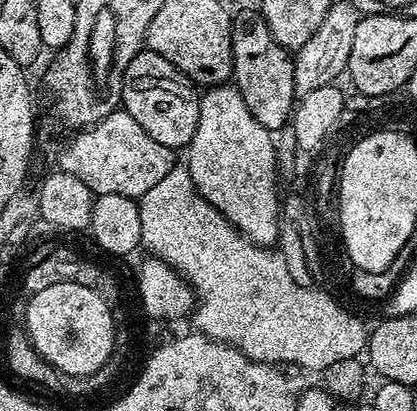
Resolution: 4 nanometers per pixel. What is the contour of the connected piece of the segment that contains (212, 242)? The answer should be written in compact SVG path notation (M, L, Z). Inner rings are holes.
M176 163L169 175L161 179L161 183L149 187L149 191L138 198L138 203L141 211L142 248L147 249L150 256L159 257L170 265L194 289L198 304L193 310L193 318L195 317L194 328L198 332L215 341L223 341L234 349L240 349L254 361L266 361L268 365L283 367L298 367L300 363L305 363L305 371L325 370L329 363L337 359L359 357L366 350L368 326L357 323L357 315L352 315L346 308L337 311L340 304L338 300L329 305L329 298L332 297L330 292L322 292L319 287L302 289L289 275L282 253L271 247L253 245L248 237L225 220L217 207L210 205L199 194L186 164ZM331 315L345 315L343 322L347 326L343 333L343 345L341 341L337 343L337 339L333 339L329 325Z

